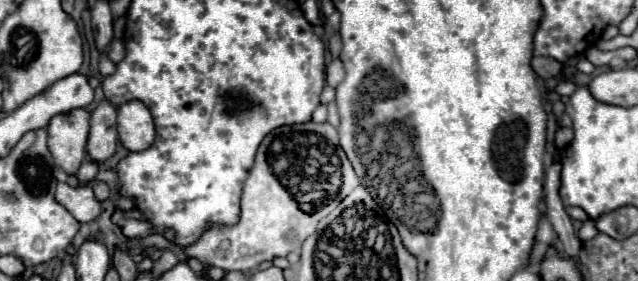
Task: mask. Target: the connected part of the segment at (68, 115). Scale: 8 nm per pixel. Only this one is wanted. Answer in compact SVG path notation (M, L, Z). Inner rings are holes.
M74 108L58 114L48 124L48 148L54 162L66 172L76 174L86 158L86 140L90 130L90 112Z

